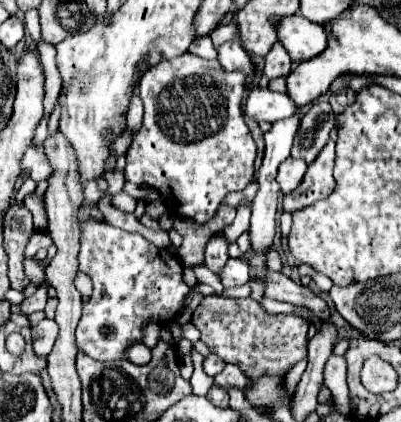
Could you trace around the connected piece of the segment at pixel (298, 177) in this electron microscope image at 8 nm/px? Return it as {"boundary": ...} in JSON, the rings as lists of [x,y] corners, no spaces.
{"boundary":[[[288,157],[284,163],[280,163],[276,181],[278,181],[282,193],[294,191],[294,189],[302,183],[304,173],[306,173],[306,163],[304,163],[302,159],[292,159],[292,157]]]}

